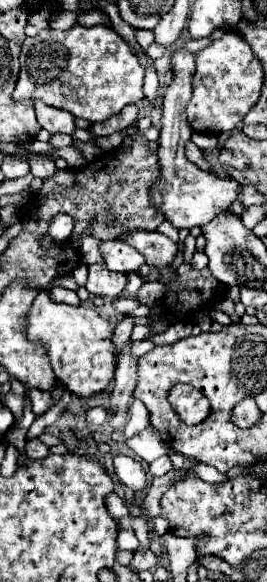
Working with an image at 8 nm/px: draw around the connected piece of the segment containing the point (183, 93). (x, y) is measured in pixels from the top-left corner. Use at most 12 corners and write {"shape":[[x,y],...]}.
{"shape":[[171,55],[151,205],[191,229],[239,197],[185,157],[195,55]]}

